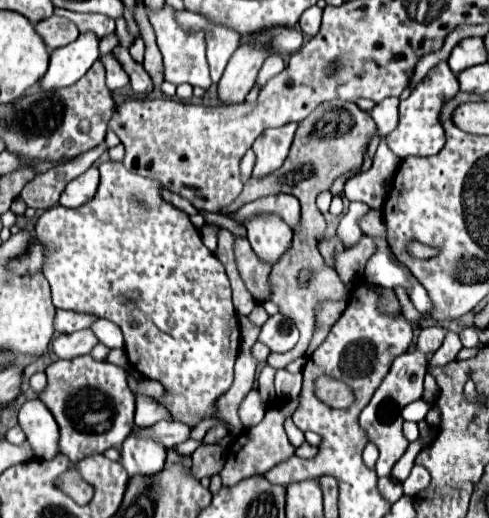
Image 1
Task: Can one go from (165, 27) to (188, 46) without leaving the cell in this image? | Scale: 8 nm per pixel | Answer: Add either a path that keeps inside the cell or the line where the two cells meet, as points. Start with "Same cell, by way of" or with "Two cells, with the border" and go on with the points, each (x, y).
Same cell, by way of (177, 50)

